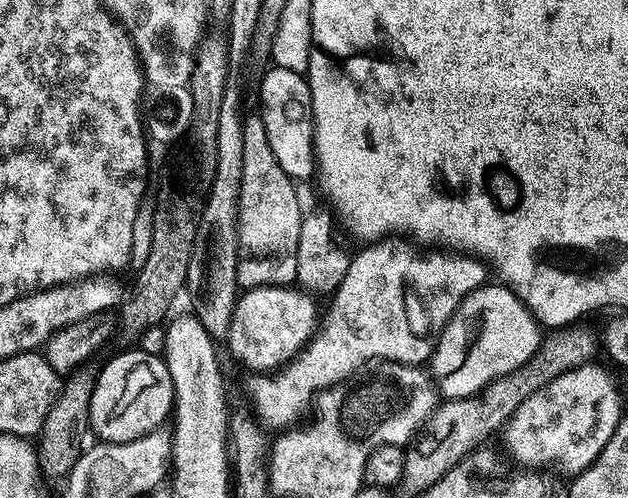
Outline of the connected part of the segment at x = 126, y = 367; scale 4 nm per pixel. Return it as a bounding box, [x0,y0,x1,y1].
[89,349,174,443]

